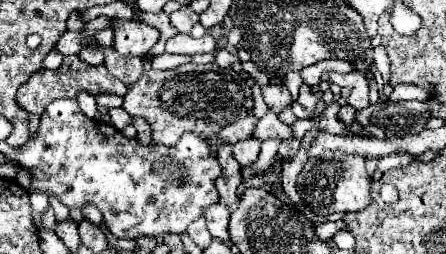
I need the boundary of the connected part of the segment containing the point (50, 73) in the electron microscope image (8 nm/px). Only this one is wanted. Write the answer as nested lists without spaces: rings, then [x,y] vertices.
[[[72,54],[72,56],[66,56],[60,70],[38,70],[30,76],[30,80],[26,84],[22,84],[16,92],[16,104],[20,104],[20,108],[24,108],[28,114],[44,114],[44,108],[52,102],[52,100],[58,100],[58,98],[76,98],[82,90],[86,90],[88,94],[92,96],[98,96],[98,94],[118,94],[118,96],[124,96],[124,92],[128,92],[128,88],[118,80],[114,78],[106,66],[90,66],[86,62],[80,60],[78,54]]]

